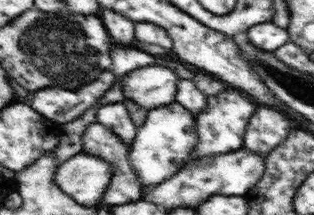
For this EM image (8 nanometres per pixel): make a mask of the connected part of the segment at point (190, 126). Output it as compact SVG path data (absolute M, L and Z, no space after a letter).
M179 102L159 106L148 111L143 125L136 129L131 143L130 163L137 174L141 187L155 186L179 172L190 162L191 151L197 145L197 124L195 115Z

